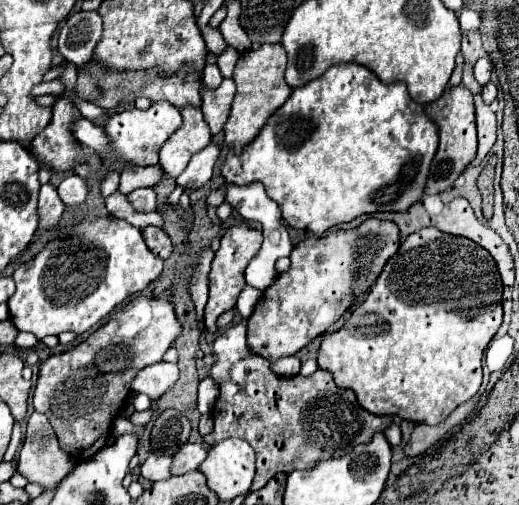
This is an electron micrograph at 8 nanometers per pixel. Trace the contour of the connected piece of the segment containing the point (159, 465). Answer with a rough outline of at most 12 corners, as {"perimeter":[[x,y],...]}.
{"perimeter":[[151,453],[141,465],[149,481],[167,479],[171,457]]}

